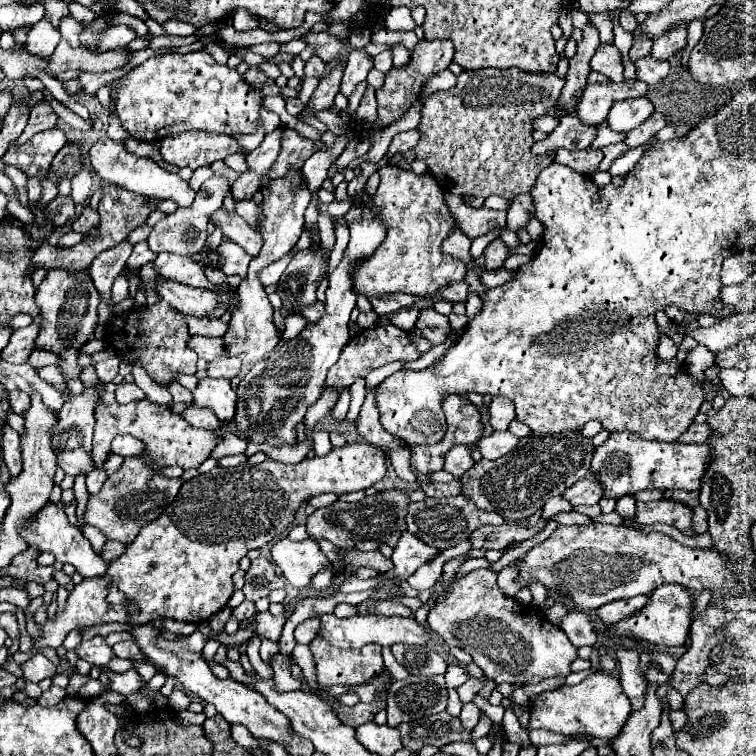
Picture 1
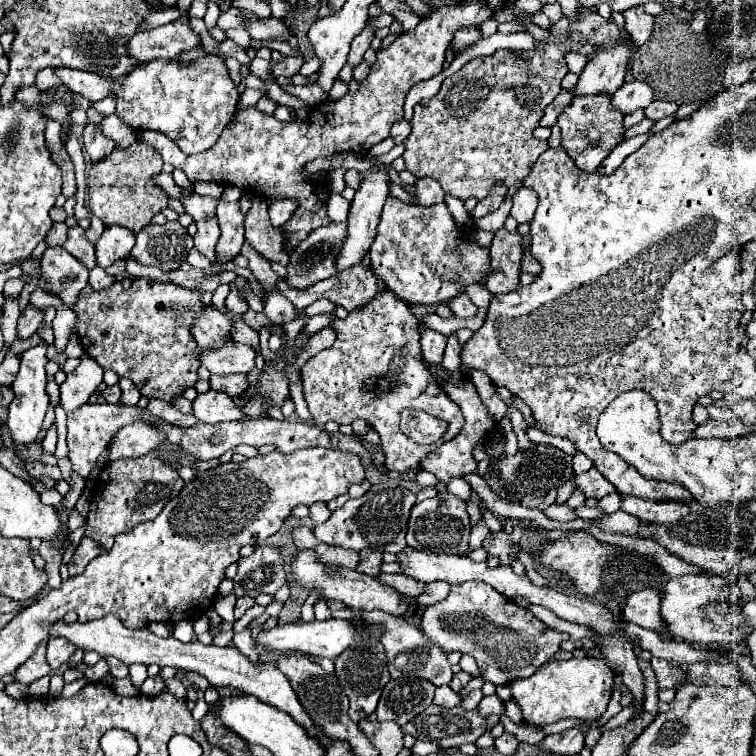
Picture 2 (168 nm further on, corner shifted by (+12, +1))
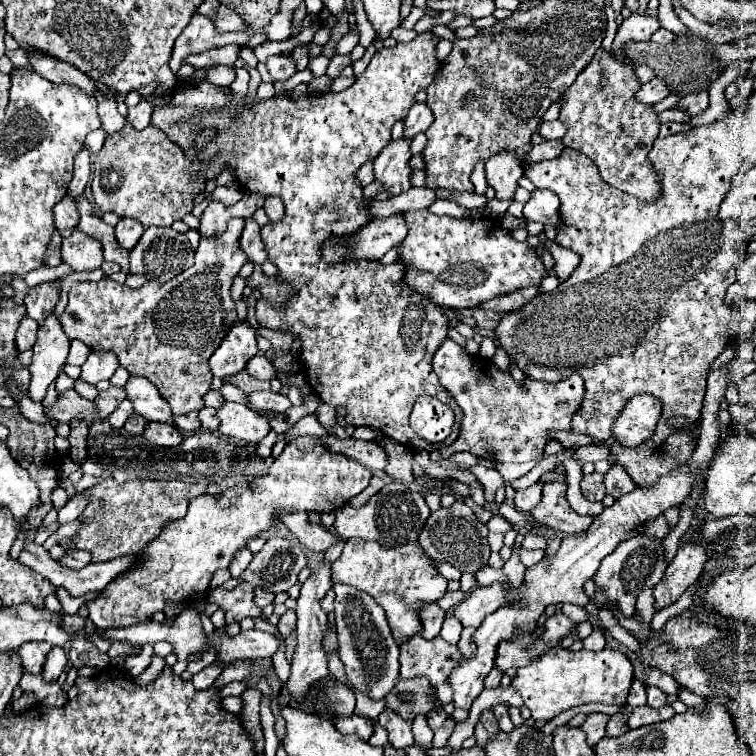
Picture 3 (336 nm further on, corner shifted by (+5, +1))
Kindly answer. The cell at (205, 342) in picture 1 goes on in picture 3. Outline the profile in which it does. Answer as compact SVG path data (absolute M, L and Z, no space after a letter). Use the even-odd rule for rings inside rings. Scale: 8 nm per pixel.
M255 354L255 356L247 362L245 372L247 372L249 376L253 376L253 378L259 378L259 380L271 380L271 378L275 376L273 364L271 364L265 356L261 356L261 354Z

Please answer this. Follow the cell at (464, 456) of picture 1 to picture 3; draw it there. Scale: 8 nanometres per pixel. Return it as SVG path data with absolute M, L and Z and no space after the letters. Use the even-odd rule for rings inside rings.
M445 338L433 356L433 370L439 376L441 386L463 408L463 430L459 438L445 448L433 450L431 458L441 460L455 452L471 452L479 458L493 462L527 462L543 454L549 440L549 430L571 430L569 422L573 412L583 400L583 378L571 374L561 382L539 382L525 378L519 386L511 374L499 372L487 360L469 358L451 338Z

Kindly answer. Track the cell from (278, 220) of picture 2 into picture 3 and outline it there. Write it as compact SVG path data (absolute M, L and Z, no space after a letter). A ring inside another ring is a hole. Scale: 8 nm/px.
M275 196L267 198L263 208L265 208L265 212L267 212L267 216L269 216L271 222L279 222L279 220L285 216L285 212L283 212L283 204L281 204L281 198L275 198Z

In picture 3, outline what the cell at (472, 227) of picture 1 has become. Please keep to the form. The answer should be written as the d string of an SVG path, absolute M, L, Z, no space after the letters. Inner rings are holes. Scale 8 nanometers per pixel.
M497 154L491 158L491 162L485 164L487 184L495 190L497 200L509 200L513 198L517 190L517 182L523 176L523 168L519 168L519 162L511 158L511 154Z

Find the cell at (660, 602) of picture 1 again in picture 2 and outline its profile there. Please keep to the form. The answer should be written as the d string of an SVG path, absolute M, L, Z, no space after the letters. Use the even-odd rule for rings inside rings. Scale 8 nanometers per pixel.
M688 574L670 578L662 592L660 614L666 620L666 630L688 644L740 643L746 638L746 624L742 612L742 596L736 582L718 574Z

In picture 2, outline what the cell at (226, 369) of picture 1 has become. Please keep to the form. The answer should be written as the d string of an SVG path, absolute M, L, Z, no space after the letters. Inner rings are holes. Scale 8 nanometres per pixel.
M212 374L210 386L212 386L212 390L226 392L230 398L242 398L242 394L246 394L250 382L248 382L246 374L230 374L230 376Z

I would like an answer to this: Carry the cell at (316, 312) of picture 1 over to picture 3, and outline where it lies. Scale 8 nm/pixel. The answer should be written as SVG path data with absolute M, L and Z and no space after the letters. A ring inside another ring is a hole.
M247 218L247 224L241 236L241 248L247 254L247 258L253 260L255 264L263 264L267 260L267 252L265 252L261 234L259 234L259 226L251 218Z

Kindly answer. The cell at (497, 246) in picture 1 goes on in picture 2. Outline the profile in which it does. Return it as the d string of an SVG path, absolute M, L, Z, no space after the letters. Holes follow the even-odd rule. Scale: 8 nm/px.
M500 228L492 240L490 256L494 272L486 280L486 288L490 294L508 294L520 284L520 262L524 256L522 236L516 232L508 232Z

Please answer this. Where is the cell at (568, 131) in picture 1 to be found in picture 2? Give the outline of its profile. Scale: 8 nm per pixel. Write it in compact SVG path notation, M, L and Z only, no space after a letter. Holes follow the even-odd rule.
M596 94L596 96L574 96L570 106L558 116L558 126L562 130L562 148L572 156L574 164L584 172L596 172L602 160L624 140L624 114L620 110L612 110L612 96L610 94Z

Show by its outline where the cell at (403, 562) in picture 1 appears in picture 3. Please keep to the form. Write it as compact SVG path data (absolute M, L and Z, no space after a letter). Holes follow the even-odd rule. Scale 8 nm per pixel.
M481 566L473 576L475 576L477 586L487 586L487 584L493 584L493 582L503 582L503 584L509 582L501 568L491 568L491 566Z

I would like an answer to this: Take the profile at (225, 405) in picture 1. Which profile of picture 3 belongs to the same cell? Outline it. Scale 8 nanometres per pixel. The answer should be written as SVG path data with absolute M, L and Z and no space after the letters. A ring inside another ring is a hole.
M225 400L223 406L217 410L217 418L221 420L219 432L225 436L233 436L245 442L259 442L267 436L271 426L263 416L253 412L249 406L239 402Z

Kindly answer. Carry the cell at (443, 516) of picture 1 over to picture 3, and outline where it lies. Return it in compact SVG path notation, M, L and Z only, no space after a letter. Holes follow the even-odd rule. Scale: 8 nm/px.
M461 500L453 502L453 506L449 508L439 508L429 514L419 534L419 546L425 550L427 556L441 560L441 562L449 562L461 572L479 570L479 566L487 564L489 554L491 554L489 544L487 544L487 524L483 524L473 514L473 510Z

